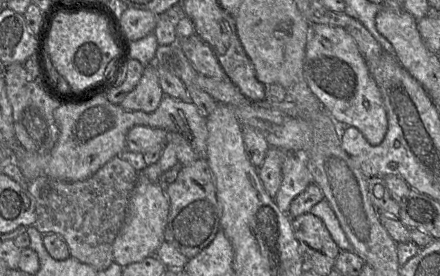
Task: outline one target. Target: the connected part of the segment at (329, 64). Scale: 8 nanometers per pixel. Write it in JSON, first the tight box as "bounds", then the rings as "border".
{"bounds":[304,24,388,146],"border":[[[310,24],[304,76],[313,94],[338,125],[357,128],[372,146],[383,142],[388,130],[388,118],[382,96],[355,40],[346,30],[325,24]]]}

